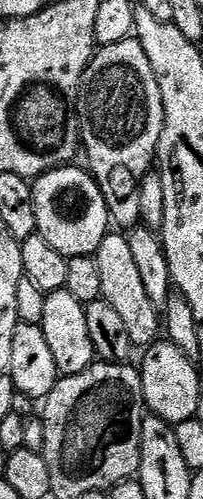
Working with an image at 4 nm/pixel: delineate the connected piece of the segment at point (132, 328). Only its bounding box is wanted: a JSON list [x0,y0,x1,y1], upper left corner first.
[94,230,162,345]

